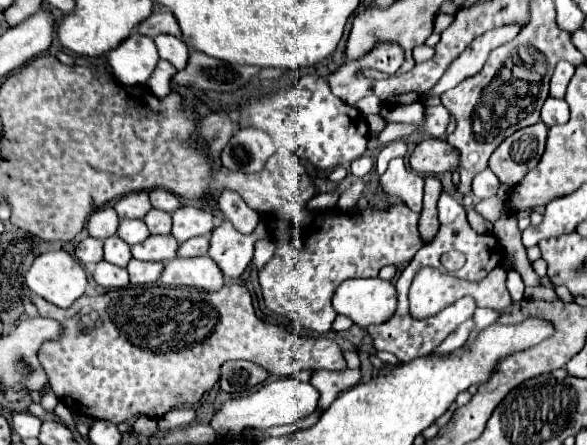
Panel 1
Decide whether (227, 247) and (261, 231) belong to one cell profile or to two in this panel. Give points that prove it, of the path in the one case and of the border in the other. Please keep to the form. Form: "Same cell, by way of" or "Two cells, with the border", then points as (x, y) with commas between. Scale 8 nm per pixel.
Same cell, by way of (236, 247), (247, 245)

